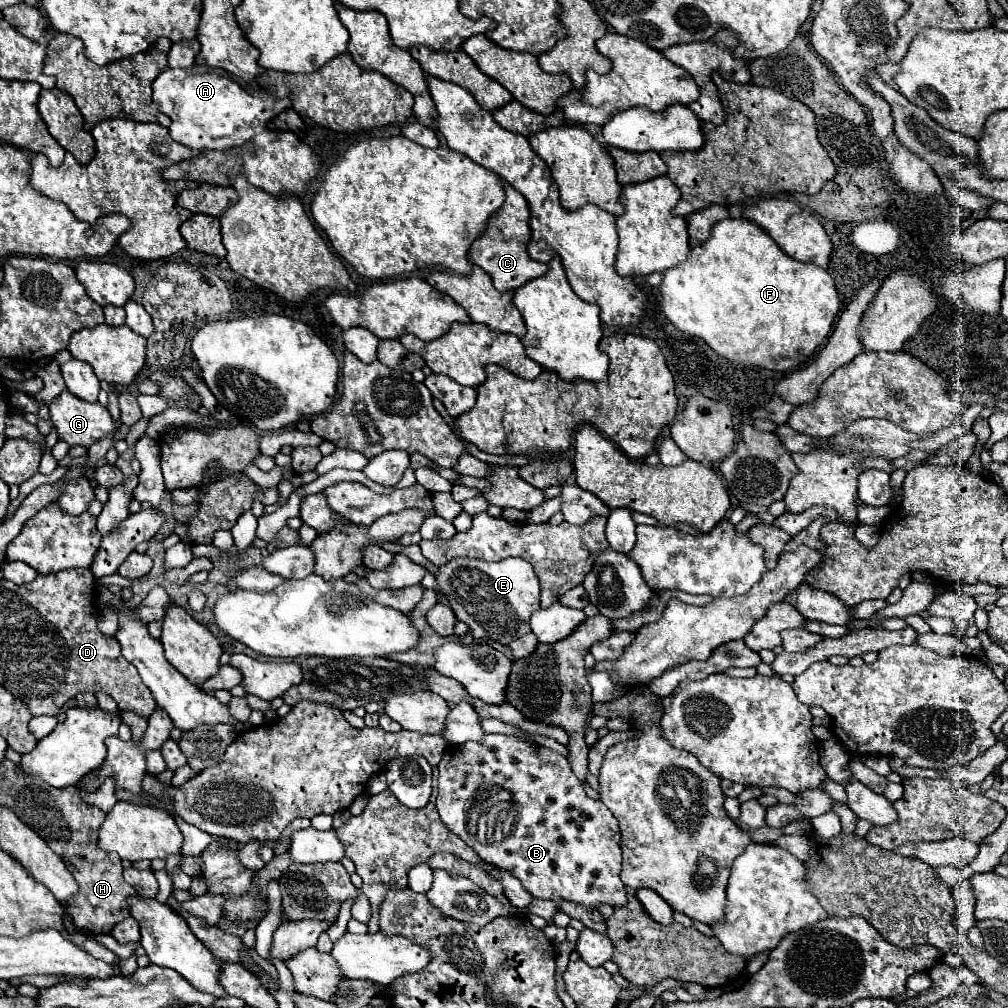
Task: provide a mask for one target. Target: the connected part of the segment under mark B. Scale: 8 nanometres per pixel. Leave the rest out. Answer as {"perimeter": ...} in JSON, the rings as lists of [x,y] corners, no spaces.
{"perimeter":[[[484,734],[480,742],[450,746],[438,770],[436,808],[446,828],[464,840],[484,862],[516,876],[534,898],[568,900],[590,908],[600,904],[620,908],[628,902],[626,886],[620,880],[622,850],[618,820],[600,800],[586,796],[582,782],[572,774],[564,756],[514,736]]]}

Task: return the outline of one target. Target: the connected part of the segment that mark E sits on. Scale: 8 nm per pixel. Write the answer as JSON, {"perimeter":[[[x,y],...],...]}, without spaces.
{"perimeter":[[[454,558],[446,566],[440,566],[436,580],[446,596],[442,602],[454,610],[458,620],[470,626],[476,638],[490,638],[508,646],[508,642],[532,632],[528,618],[540,608],[540,584],[530,562],[522,558],[506,558],[500,562]]]}

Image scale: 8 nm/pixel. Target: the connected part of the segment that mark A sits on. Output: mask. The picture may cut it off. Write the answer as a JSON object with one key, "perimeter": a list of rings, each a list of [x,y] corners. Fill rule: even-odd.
{"perimeter":[[[196,64],[186,70],[166,68],[152,82],[152,100],[156,102],[158,110],[172,120],[168,128],[172,140],[194,150],[228,150],[244,146],[244,142],[260,134],[266,126],[270,130],[294,132],[294,134],[300,134],[304,130],[304,122],[290,108],[288,98],[278,100],[266,96],[264,92],[246,92],[240,84],[236,84],[230,78],[228,72],[221,68]]]}

